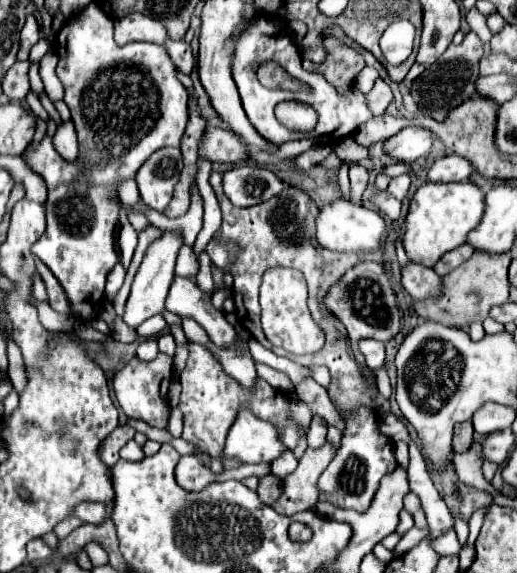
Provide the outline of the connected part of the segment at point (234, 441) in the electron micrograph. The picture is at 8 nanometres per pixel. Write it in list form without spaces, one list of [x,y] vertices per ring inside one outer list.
[[[241,407],[239,415],[229,429],[223,459],[237,459],[241,463],[271,463],[285,451],[285,445],[277,439],[277,431],[271,423],[261,421],[249,407]]]

